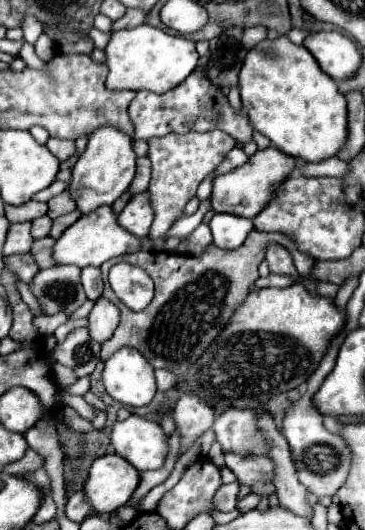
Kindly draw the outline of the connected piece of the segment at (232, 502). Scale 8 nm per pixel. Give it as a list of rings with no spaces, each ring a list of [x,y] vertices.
[[[234,481],[230,485],[222,485],[214,495],[214,507],[218,511],[232,511],[238,501],[238,487],[240,487],[238,481]]]

